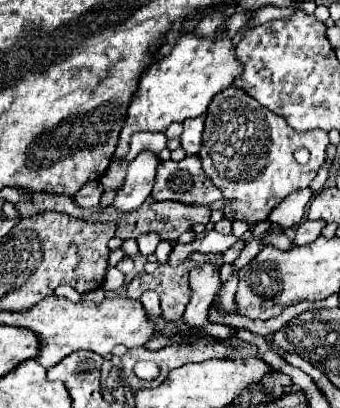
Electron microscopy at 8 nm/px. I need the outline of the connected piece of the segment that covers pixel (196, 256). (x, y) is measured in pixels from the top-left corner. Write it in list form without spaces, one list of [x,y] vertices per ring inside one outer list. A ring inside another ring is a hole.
[[[191,253],[191,257],[181,267],[171,265],[159,265],[155,273],[141,273],[127,285],[127,297],[139,299],[145,291],[155,291],[161,299],[161,313],[169,321],[177,321],[183,317],[183,311],[191,297],[189,287],[189,271],[195,265],[201,265],[205,261],[213,261],[217,265],[223,263],[221,255],[203,255],[203,253]]]

